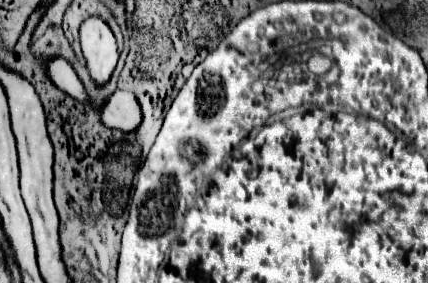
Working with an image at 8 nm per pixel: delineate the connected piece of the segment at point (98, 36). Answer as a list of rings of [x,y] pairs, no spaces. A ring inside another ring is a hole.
[[[89,17],[81,25],[81,49],[93,83],[97,87],[103,87],[109,81],[119,59],[115,37],[103,19]]]

